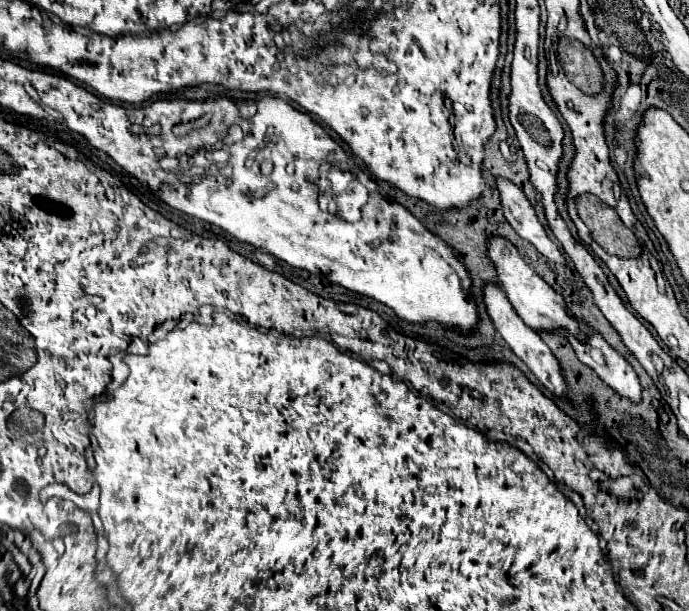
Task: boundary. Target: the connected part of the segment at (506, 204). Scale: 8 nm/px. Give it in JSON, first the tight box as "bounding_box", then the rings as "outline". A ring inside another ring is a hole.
{"bounding_box":[498,178,566,266],"outline":[[[504,178],[498,180],[498,190],[500,190],[500,200],[502,200],[502,210],[504,210],[506,220],[510,222],[510,226],[524,240],[528,240],[542,256],[546,256],[552,264],[564,266],[566,264],[564,254],[558,250],[558,246],[546,234],[542,222],[536,216],[534,206],[524,196],[524,192],[518,186],[514,186],[512,182],[504,180]]]}

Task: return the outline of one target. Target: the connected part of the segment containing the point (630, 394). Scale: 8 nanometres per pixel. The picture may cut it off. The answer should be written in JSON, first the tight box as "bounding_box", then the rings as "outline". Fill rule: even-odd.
{"bounding_box":[568,324,642,404],"outline":[[[582,324],[582,330],[590,334],[590,342],[582,344],[568,338],[578,360],[590,366],[600,376],[600,380],[606,386],[610,386],[616,394],[622,394],[624,398],[638,404],[642,400],[642,392],[640,392],[638,376],[632,370],[632,366],[614,348],[610,348],[608,342],[598,332],[594,332],[588,324]]]}

